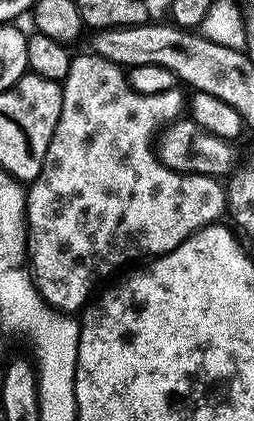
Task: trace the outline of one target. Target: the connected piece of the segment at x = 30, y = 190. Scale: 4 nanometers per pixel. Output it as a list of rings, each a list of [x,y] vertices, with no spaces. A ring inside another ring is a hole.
[[[77,52],[73,54],[71,68],[67,68],[67,76],[61,91],[63,92],[63,108],[59,112],[59,124],[55,124],[55,136],[51,136],[51,144],[47,144],[47,156],[43,160],[40,176],[34,182],[28,183],[27,186],[25,196],[25,224],[29,235],[27,260],[31,265],[31,273],[45,302],[57,310],[77,312],[90,301],[91,295],[98,289],[97,281],[100,278],[115,273],[120,266],[127,265],[132,258],[152,260],[161,254],[179,248],[179,244],[183,244],[183,240],[187,240],[187,236],[191,236],[195,231],[201,230],[205,226],[214,225],[220,219],[217,217],[226,213],[227,207],[225,204],[225,186],[218,179],[208,178],[202,174],[180,174],[167,168],[157,159],[154,144],[155,135],[169,123],[176,122],[178,118],[182,117],[187,106],[186,95],[181,95],[180,89],[174,88],[158,94],[140,94],[129,85],[126,71],[122,67],[116,66],[114,62],[98,54],[92,52],[79,54]]]

